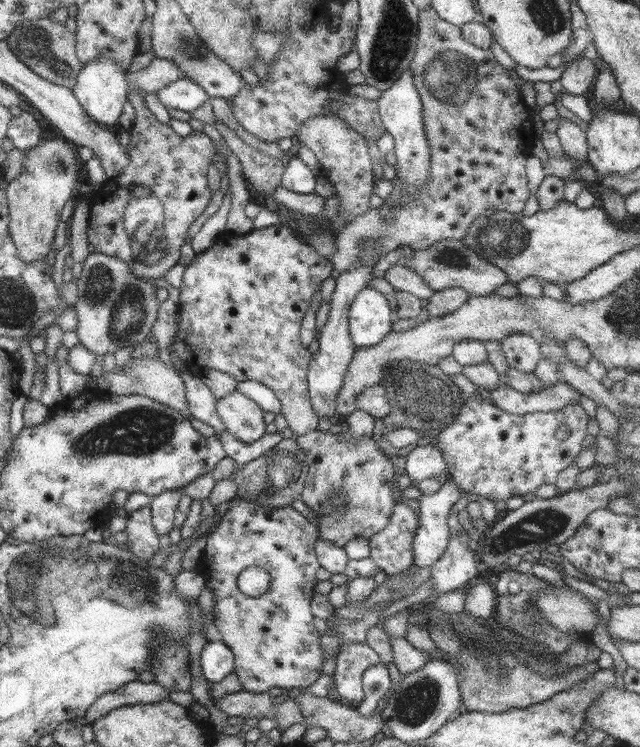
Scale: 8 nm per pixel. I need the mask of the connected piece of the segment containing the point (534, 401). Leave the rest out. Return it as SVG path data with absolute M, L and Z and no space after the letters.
M559 381L553 386L534 393L522 393L503 384L494 386L488 392L493 406L517 416L534 412L556 411L571 401L578 402L581 395L564 382Z

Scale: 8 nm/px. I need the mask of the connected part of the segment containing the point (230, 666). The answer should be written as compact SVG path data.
M218 638L207 639L199 655L199 664L204 679L209 683L223 680L235 668L235 656Z

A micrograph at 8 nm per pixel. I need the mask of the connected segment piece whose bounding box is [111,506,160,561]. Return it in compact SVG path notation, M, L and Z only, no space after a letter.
M148 506L127 512L125 529L111 535L117 544L125 544L127 550L137 559L147 561L160 548L159 537L151 526L151 516Z

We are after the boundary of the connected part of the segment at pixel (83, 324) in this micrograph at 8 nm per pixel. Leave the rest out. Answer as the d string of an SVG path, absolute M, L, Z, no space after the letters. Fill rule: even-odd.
M94 251L83 260L83 266L76 279L78 299L72 309L77 315L77 328L74 330L78 338L78 344L94 352L95 354L107 354L127 346L142 342L150 334L151 325L155 322L159 301L155 298L156 288L149 282L143 282L141 278L132 273L132 266L118 258Z

